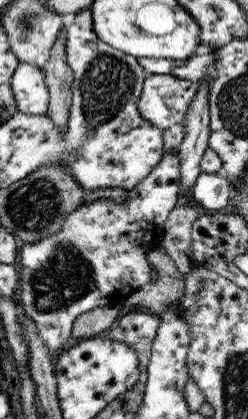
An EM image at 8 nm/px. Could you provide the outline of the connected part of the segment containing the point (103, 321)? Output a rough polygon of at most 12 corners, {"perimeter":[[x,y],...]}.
{"perimeter":[[122,307],[95,308],[80,315],[73,336],[99,336],[116,323]]}

